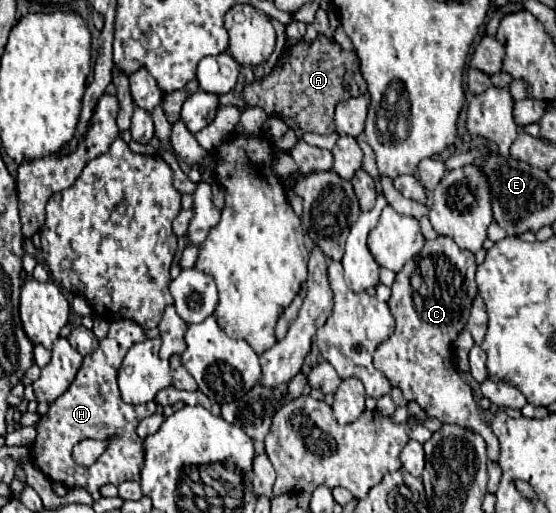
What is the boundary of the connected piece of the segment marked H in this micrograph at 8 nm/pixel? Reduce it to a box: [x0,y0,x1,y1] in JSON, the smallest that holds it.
[32,320,156,492]

